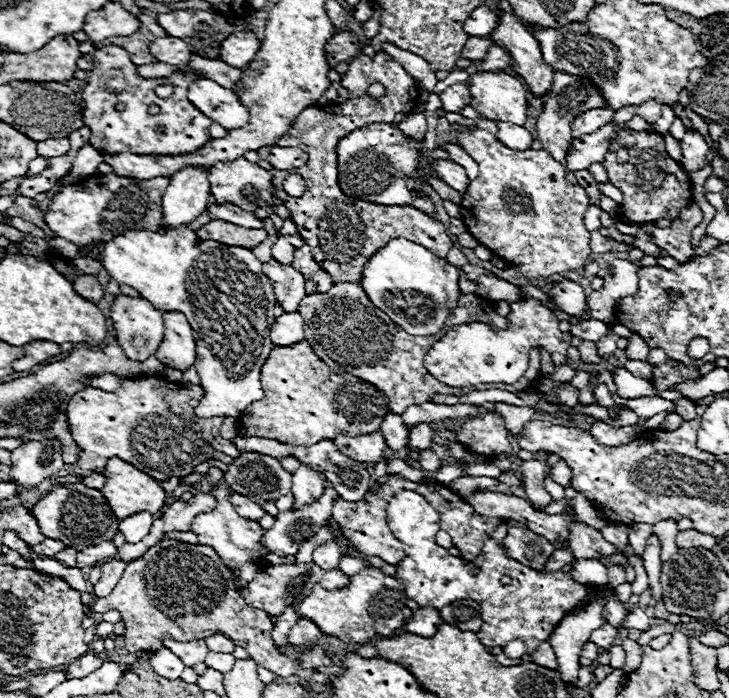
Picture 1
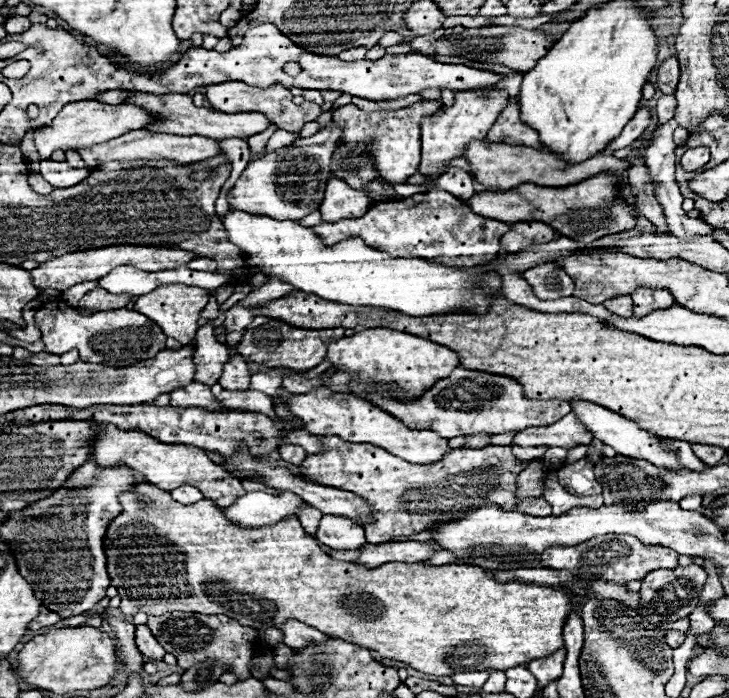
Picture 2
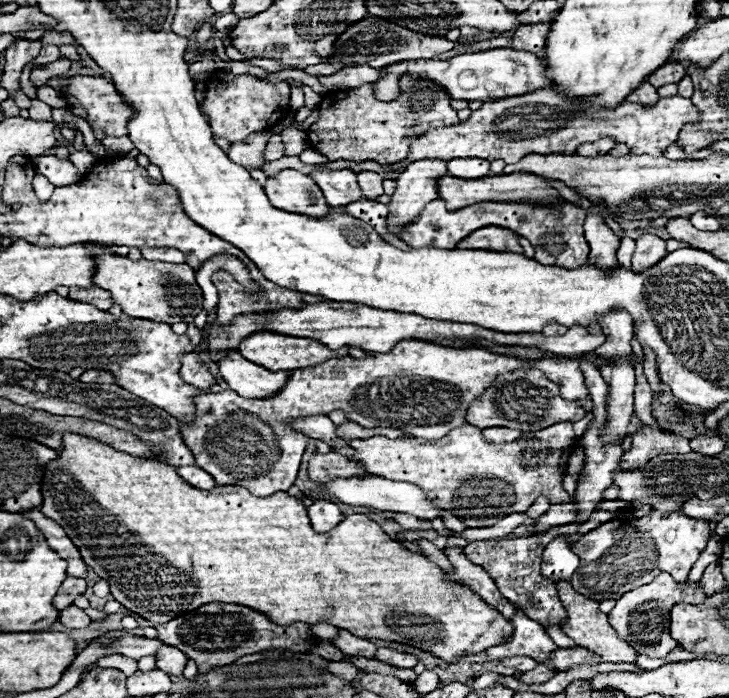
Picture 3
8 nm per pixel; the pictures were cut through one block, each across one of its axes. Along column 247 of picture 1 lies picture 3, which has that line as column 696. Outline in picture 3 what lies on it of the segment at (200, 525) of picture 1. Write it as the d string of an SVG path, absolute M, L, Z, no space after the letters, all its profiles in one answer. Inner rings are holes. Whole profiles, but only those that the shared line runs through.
M652 510L648 516L640 516L640 518L614 518L610 522L600 524L598 528L590 530L588 534L580 536L578 542L572 544L572 550L580 556L580 566L572 576L572 586L576 592L584 594L590 600L602 602L602 600L616 600L622 594L626 594L628 590L634 590L636 586L642 586L644 582L650 582L650 574L658 574L658 572L668 572L672 574L672 578L676 578L676 582L686 582L690 568L696 564L696 560L700 558L700 552L704 550L706 542L710 540L710 522L706 520L698 520L690 518L682 511L675 512L659 512Z

